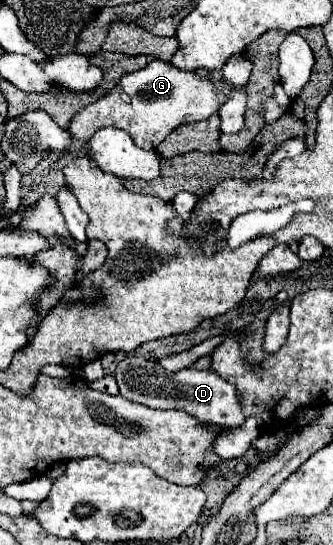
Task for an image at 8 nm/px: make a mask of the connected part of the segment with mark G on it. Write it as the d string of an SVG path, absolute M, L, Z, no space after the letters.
M153 60L145 68L125 74L113 90L79 110L71 118L67 130L75 140L87 142L99 128L115 126L125 130L139 148L155 150L157 144L177 126L199 122L219 112L221 94L229 94L229 90L233 88L227 82L219 82L215 88L213 82L201 82L195 72L183 72L169 62Z

